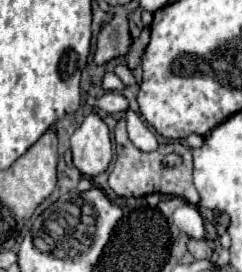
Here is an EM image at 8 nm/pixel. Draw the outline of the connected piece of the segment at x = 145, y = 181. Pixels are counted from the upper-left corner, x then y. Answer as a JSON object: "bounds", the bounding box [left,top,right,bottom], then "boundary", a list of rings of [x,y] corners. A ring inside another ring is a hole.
{"bounds":[110,122,198,204],"boundary":[[[118,122],[116,124],[116,164],[110,172],[110,188],[118,194],[118,196],[148,196],[148,194],[172,194],[172,196],[180,196],[184,200],[188,200],[190,204],[198,204],[198,192],[192,184],[192,150],[190,146],[186,146],[184,142],[170,142],[170,144],[162,144],[156,152],[142,152],[138,150],[128,134],[126,134],[126,122]],[[178,152],[182,156],[182,164],[176,168],[164,168],[162,160],[166,154]]]}

